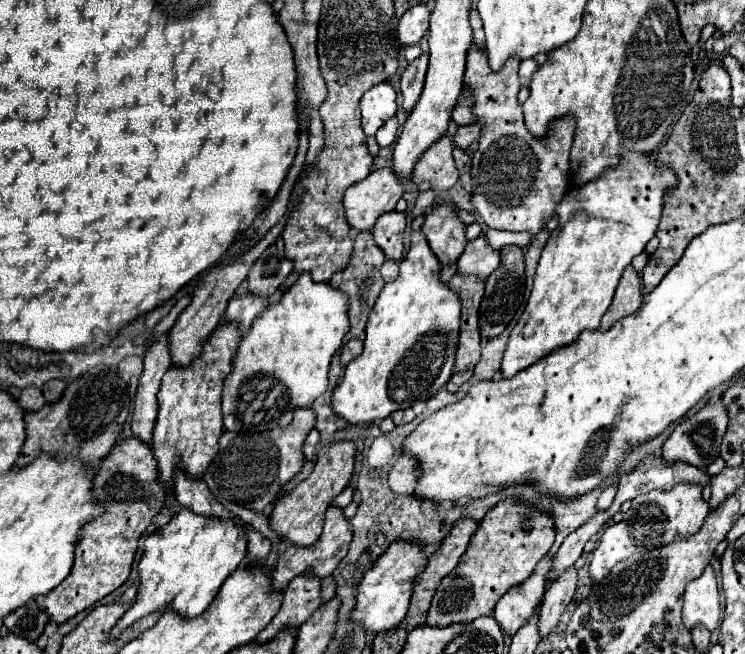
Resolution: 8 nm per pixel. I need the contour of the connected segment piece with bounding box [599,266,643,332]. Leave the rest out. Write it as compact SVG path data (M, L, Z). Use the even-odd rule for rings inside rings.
M627 266L623 276L621 276L621 282L619 282L619 286L615 290L613 304L605 312L599 330L607 332L617 320L621 320L621 318L625 318L629 314L635 314L639 310L639 306L641 306L641 300L643 300L641 298L641 278L633 270L633 266Z

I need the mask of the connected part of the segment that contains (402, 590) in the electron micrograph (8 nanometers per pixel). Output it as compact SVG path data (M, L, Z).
M397 540L393 542L383 556L365 572L357 590L355 590L355 608L351 610L351 622L359 624L365 634L377 636L379 632L391 632L395 624L401 624L407 614L409 598L413 592L413 580L427 566L427 558L423 558L421 548L417 544Z

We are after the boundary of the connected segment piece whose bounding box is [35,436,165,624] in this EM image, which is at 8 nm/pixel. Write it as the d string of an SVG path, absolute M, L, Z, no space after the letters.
M135 436L123 438L121 444L117 444L111 450L111 454L101 460L99 470L93 478L91 492L93 492L93 500L97 504L101 504L105 508L105 512L101 516L97 516L97 520L91 520L89 524L85 524L85 528L81 528L81 536L79 536L77 548L75 548L73 572L69 572L69 580L63 580L57 588L53 588L53 592L49 592L49 596L39 596L35 600L37 606L47 614L49 622L55 622L55 624L63 624L67 618L79 614L85 608L91 608L95 602L99 602L101 598L105 598L107 594L117 590L127 580L139 536L147 530L153 516L159 514L159 510L163 508L163 500L165 500L165 490L163 490L163 486L157 484L157 462L155 462L151 446L143 444Z

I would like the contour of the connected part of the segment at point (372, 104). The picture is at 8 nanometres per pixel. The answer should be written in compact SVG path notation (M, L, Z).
M381 82L363 94L359 108L363 114L363 132L367 136L375 136L379 126L395 116L397 94L389 82Z

